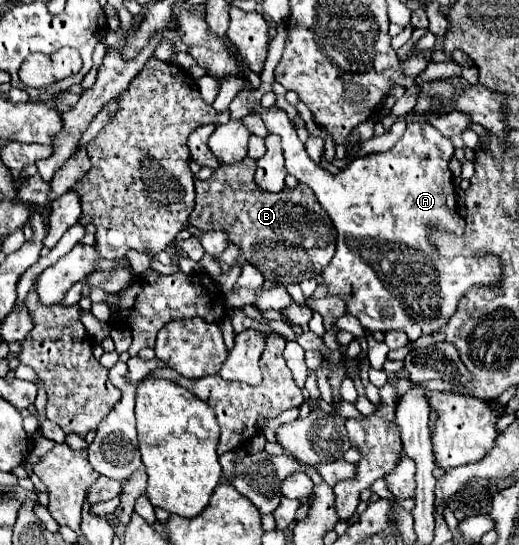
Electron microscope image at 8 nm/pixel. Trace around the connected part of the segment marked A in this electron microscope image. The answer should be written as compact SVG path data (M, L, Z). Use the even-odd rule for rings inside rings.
M257 104L253 114L261 116L269 134L281 136L285 168L291 176L295 176L301 184L307 184L319 204L327 210L335 230L337 230L337 250L335 258L325 266L323 274L317 274L317 284L327 286L327 296L339 296L345 300L345 310L355 316L363 328L367 330L403 330L411 342L415 342L423 334L431 334L439 330L447 320L455 314L455 306L459 298L475 284L499 282L503 278L503 268L499 258L483 256L483 258L441 258L431 250L425 228L435 224L439 228L461 234L465 228L465 220L457 214L457 194L451 180L451 172L447 170L447 162L453 156L453 144L449 138L443 138L439 130L435 130L427 122L407 122L407 130L401 140L387 152L369 154L365 158L355 158L345 170L331 174L315 164L305 144L297 138L297 132L289 120L289 116L279 108L263 108Z

